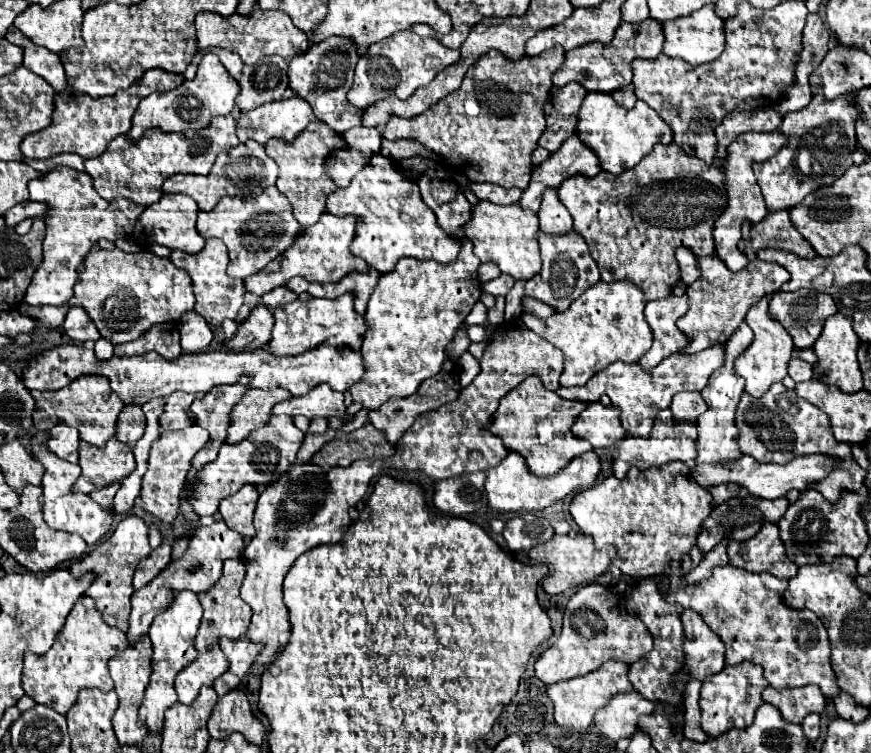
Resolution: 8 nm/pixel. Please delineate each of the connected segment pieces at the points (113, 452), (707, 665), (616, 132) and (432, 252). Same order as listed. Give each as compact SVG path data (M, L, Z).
M109 439L103 449L81 441L79 465L81 475L73 491L91 493L113 481L123 481L135 469L135 457L131 447L117 439Z
M685 609L681 615L687 639L685 639L685 653L687 663L681 673L675 675L675 679L699 679L703 681L707 675L719 673L725 665L725 647L723 641L707 629L703 619L697 619L697 613L691 609Z
M589 93L579 109L577 123L579 139L595 151L599 157L599 165L603 171L619 175L631 167L635 167L657 143L671 143L669 125L655 113L645 101L637 101L633 109L625 109L617 105L611 95L605 93Z
M375 155L355 175L349 187L337 189L327 197L327 213L331 215L355 215L355 239L351 253L365 259L379 273L389 273L401 257L435 259L439 263L453 263L459 253L459 241L451 239L437 225L433 211L423 203L419 187L393 169L393 161Z

